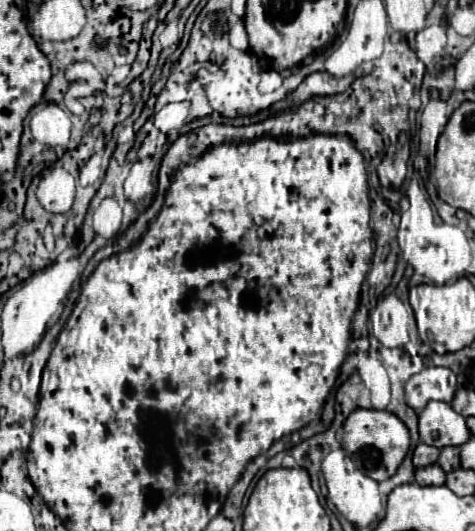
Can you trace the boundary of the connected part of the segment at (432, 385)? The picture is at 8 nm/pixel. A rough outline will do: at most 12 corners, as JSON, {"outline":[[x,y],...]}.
{"outline":[[423,368],[405,384],[407,404],[421,412],[431,400],[451,402],[449,368]]}

